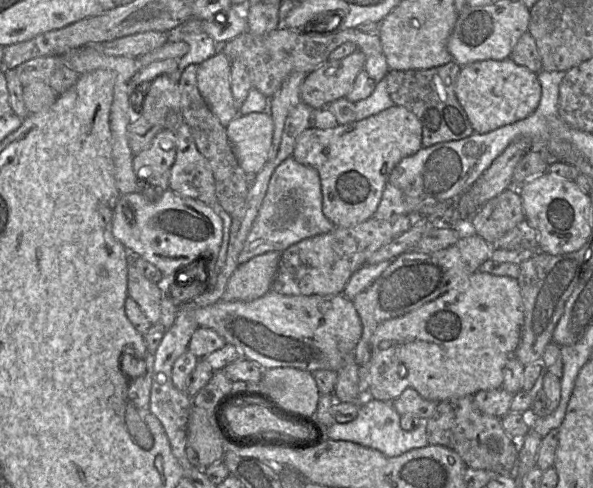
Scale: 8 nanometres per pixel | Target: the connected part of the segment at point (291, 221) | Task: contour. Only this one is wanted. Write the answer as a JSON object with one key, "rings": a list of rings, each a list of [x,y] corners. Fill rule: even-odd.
{"rings":[[[292,155],[283,160],[274,170],[263,198],[258,214],[252,224],[252,227],[246,237],[243,248],[238,257],[238,263],[244,263],[249,259],[269,252],[283,252],[289,246],[314,235],[327,233],[335,228],[322,210],[322,190],[319,172],[316,168],[297,162]],[[286,197],[292,197],[298,201],[298,209],[293,215],[289,214],[285,205]]]}

